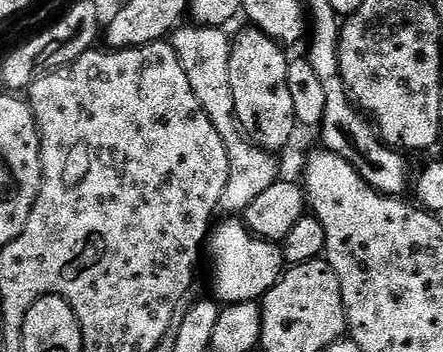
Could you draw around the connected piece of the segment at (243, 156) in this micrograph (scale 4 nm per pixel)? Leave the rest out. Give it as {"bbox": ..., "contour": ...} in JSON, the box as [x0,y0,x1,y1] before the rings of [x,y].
{"bbox":[171,26,279,218],"contour":[[[178,26],[171,33],[171,43],[179,62],[183,62],[183,71],[191,81],[191,90],[195,90],[195,98],[199,98],[199,106],[211,118],[211,126],[219,130],[219,138],[223,138],[223,146],[227,146],[229,155],[229,177],[227,190],[223,190],[220,211],[226,217],[233,218],[244,213],[245,207],[267,186],[271,186],[279,178],[277,159],[274,153],[258,148],[244,132],[241,131],[235,116],[235,102],[231,94],[229,81],[229,63],[231,62],[231,36],[225,28],[203,28],[200,26]]]}

